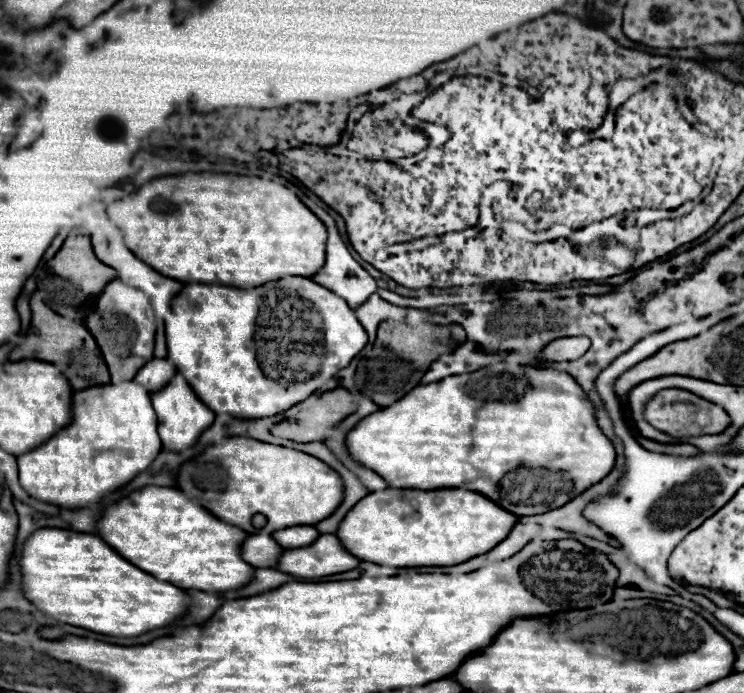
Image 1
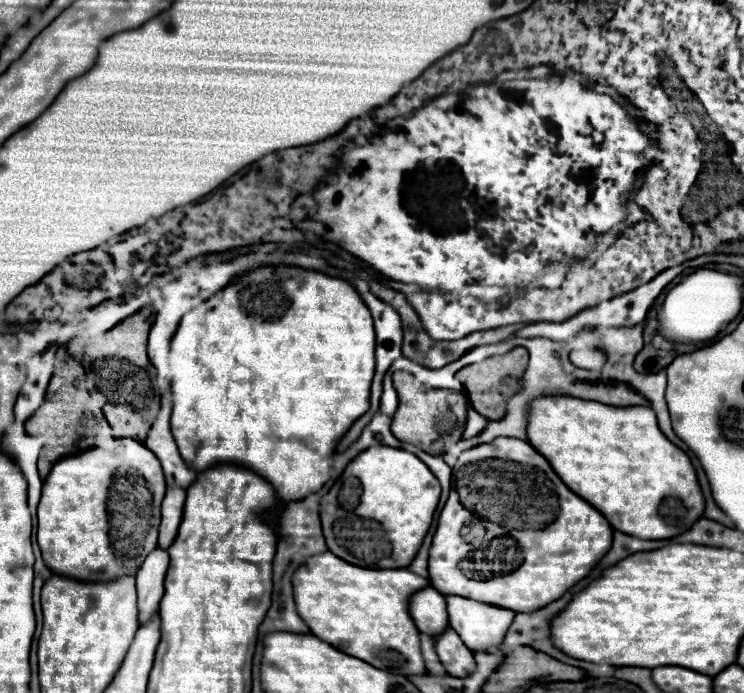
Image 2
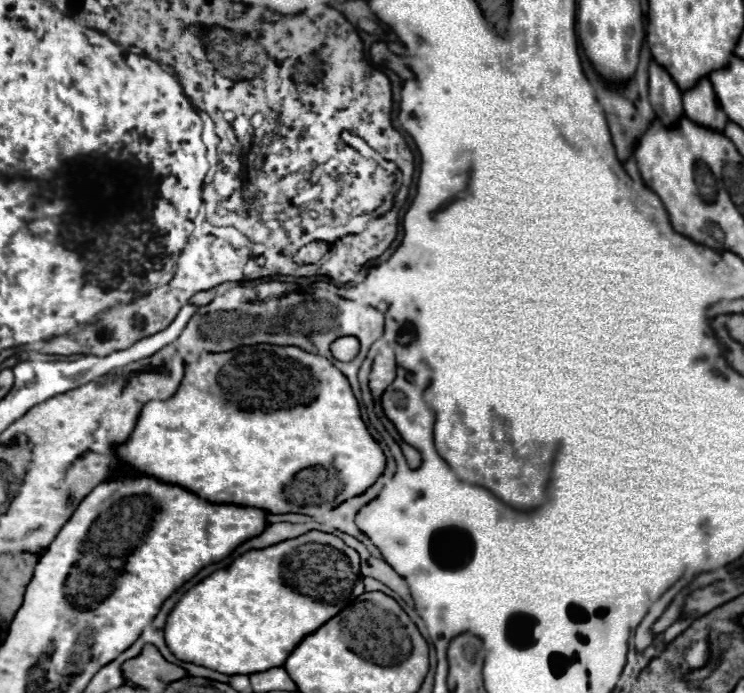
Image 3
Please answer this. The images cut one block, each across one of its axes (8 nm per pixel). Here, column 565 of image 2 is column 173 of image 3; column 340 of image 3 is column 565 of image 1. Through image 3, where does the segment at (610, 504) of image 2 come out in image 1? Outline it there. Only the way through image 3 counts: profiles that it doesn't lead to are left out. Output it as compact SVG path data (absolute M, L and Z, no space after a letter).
M490 364L482 370L470 372L470 374L460 374L460 376L448 376L444 380L426 384L426 386L416 386L412 392L408 392L402 400L380 408L378 412L362 418L348 434L346 434L346 450L354 462L360 462L360 466L368 466L380 474L390 488L416 488L416 490L438 490L438 488L464 488L472 490L478 494L484 494L490 498L496 506L504 508L506 512L514 516L534 516L534 514L544 514L550 512L562 504L566 504L572 496L578 496L582 490L588 486L600 482L614 466L616 452L612 442L600 432L596 426L594 418L594 406L584 394L584 390L574 382L572 376L568 376L562 370L540 370L534 366L518 366L518 364Z

